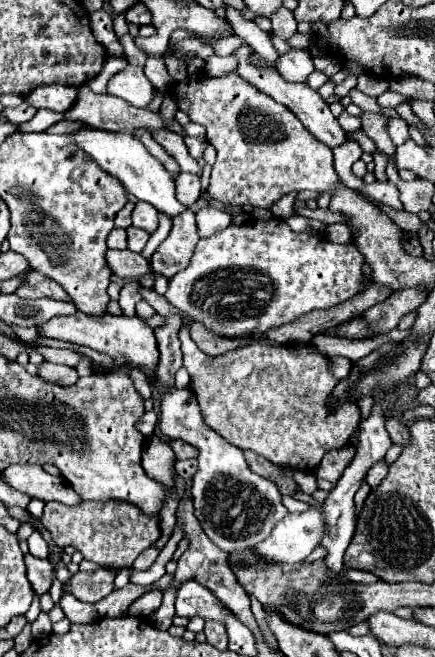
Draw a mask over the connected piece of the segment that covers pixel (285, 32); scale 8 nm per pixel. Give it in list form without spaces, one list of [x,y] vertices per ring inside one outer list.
[[[280,8],[272,14],[272,30],[276,32],[276,36],[272,38],[272,44],[274,48],[280,52],[280,54],[286,54],[290,52],[292,48],[286,44],[286,38],[290,38],[294,32],[296,32],[296,20],[292,16],[292,12],[288,8]]]

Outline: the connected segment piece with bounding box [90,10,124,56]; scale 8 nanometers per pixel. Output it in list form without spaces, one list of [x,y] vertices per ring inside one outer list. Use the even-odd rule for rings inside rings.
[[[96,10],[90,14],[90,20],[92,20],[92,32],[96,36],[96,40],[108,50],[108,54],[118,54],[118,56],[124,56],[124,50],[118,42],[118,36],[112,28],[112,18],[106,10]]]

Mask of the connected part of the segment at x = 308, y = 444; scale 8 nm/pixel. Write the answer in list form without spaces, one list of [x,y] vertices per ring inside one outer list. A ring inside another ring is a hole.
[[[186,318],[180,328],[180,342],[184,354],[184,366],[192,376],[192,390],[196,394],[198,406],[202,410],[204,422],[224,436],[230,444],[242,450],[254,450],[256,454],[264,456],[274,464],[290,464],[292,468],[314,468],[322,460],[324,452],[330,448],[338,448],[348,444],[352,438],[354,428],[360,422],[360,410],[354,404],[336,406],[336,410],[326,410],[326,400],[338,380],[328,370],[328,360],[318,354],[312,344],[306,342],[288,342],[278,346],[268,346],[264,342],[256,342],[222,356],[208,356],[196,348],[194,340],[190,338],[190,320]]]

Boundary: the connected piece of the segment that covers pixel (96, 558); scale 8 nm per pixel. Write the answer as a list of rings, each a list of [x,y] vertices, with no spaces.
[[[82,500],[76,506],[66,506],[62,502],[48,502],[44,506],[42,524],[50,530],[54,542],[60,548],[74,546],[86,560],[92,560],[98,566],[114,566],[114,568],[130,568],[132,560],[152,546],[160,538],[158,520],[146,516],[138,508],[122,502],[86,502]]]

